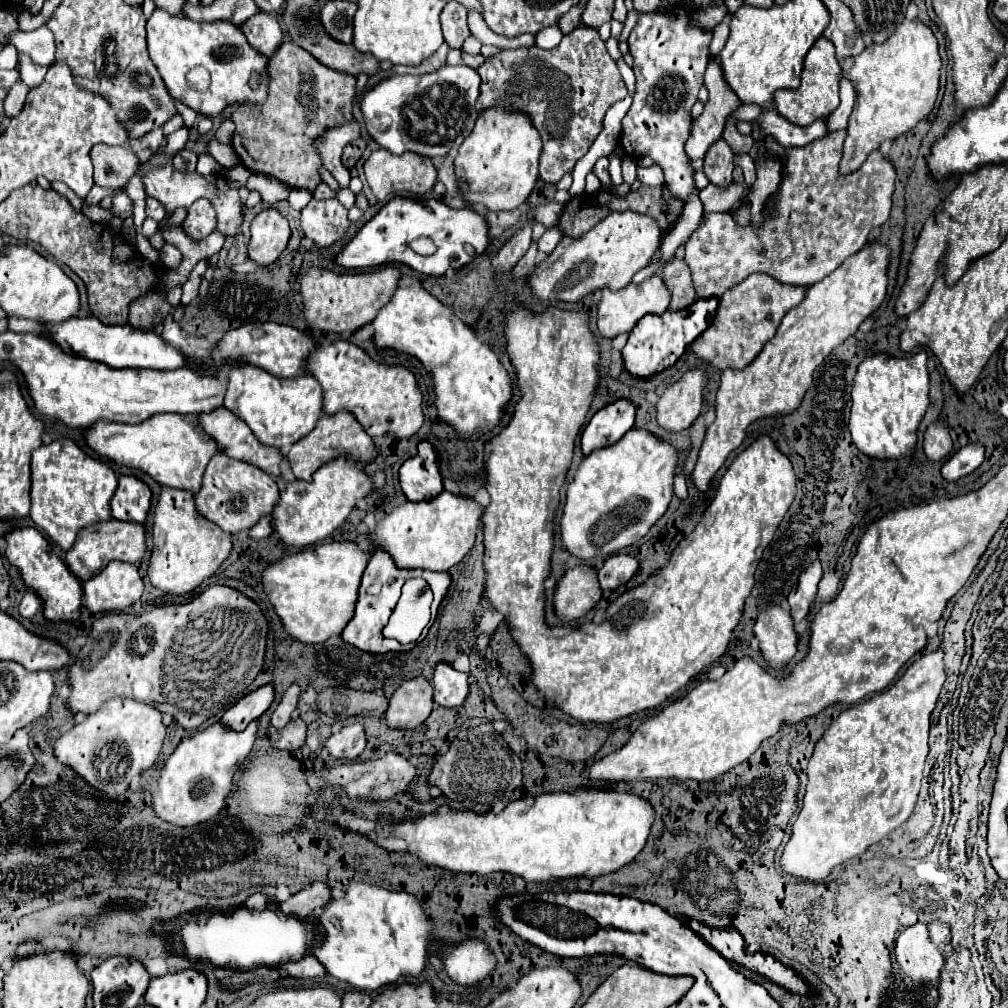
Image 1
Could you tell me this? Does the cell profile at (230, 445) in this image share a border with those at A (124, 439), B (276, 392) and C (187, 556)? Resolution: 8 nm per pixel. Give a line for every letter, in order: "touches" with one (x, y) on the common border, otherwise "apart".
A: touches (207, 434)
B: touches (249, 428)
C: apart

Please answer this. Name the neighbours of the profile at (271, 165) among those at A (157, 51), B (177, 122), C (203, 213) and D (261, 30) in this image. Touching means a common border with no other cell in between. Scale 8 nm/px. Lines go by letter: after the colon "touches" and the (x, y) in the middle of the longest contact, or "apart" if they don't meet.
A: touches (266, 89)
B: apart
C: apart
D: touches (276, 49)

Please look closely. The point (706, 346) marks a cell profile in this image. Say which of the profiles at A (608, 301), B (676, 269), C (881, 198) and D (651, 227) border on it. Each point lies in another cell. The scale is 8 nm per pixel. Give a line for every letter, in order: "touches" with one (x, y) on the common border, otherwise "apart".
A: apart
B: apart
C: touches (767, 275)
D: apart

